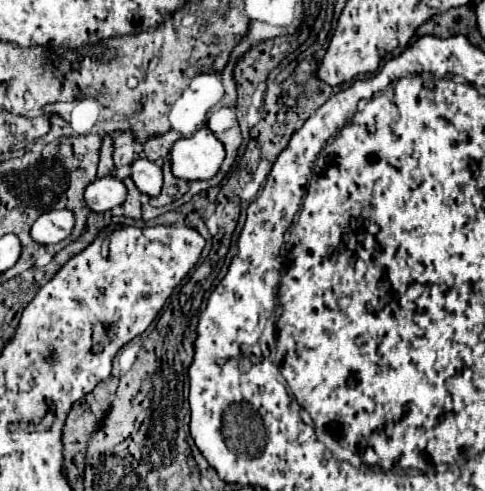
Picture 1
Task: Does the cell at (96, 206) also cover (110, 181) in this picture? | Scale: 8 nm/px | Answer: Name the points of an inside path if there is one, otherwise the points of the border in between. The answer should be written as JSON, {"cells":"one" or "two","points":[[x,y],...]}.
{"cells":"one","points":[[101,195]]}

